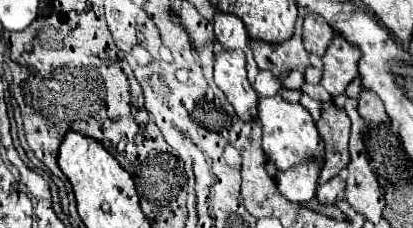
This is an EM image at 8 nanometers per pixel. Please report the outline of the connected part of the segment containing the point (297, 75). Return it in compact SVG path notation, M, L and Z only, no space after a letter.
M292 70L286 78L282 78L282 86L288 90L300 90L304 84L304 76L298 70Z

